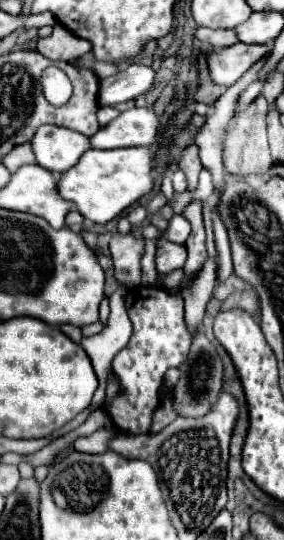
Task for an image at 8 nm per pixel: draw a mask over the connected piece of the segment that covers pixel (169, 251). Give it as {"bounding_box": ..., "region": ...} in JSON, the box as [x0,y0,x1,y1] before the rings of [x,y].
{"bounding_box":[157,238,187,276],"region":[[[159,238],[157,242],[157,272],[159,276],[175,270],[175,268],[183,268],[187,260],[187,250],[185,246],[179,246],[179,244],[173,244],[165,238]]]}

